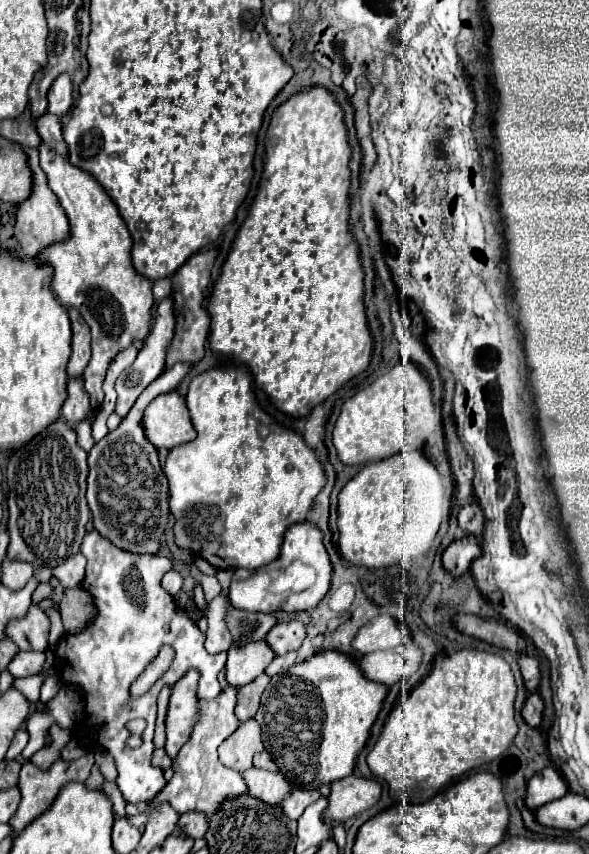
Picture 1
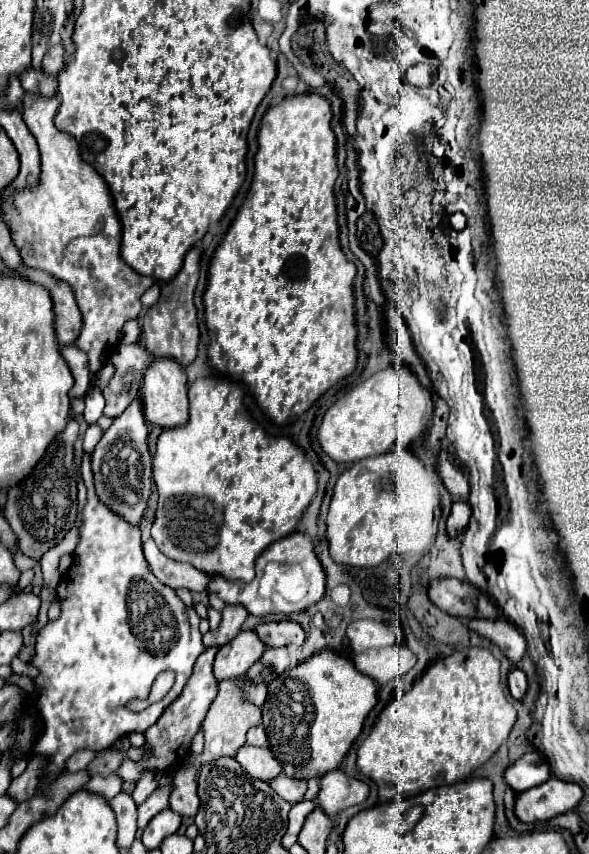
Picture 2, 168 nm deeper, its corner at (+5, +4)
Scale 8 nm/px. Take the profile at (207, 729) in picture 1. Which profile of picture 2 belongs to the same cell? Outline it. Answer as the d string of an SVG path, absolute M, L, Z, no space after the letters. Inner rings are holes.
M171 786L157 788L143 804L137 806L137 810L139 810L139 822L137 822L137 824L139 824L141 830L149 824L149 820L151 820L157 812L161 812L163 808L169 806L169 794L171 794Z

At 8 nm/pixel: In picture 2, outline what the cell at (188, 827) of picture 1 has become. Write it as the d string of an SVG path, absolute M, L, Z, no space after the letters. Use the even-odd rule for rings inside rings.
M185 766L179 768L173 776L173 790L169 802L171 802L171 810L181 814L183 818L193 818L199 810L195 774L197 774L195 766Z

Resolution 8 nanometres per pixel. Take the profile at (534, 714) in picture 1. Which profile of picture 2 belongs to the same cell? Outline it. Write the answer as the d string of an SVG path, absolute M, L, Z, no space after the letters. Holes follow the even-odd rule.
M519 668L509 670L509 692L515 700L521 700L527 692L527 678Z

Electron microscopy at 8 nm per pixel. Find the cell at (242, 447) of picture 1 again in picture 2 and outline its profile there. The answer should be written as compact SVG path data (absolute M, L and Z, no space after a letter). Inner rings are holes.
M201 378L189 386L189 420L185 426L167 428L159 434L157 450L153 456L153 480L159 486L157 488L159 490L159 506L157 506L155 522L151 526L151 536L155 538L157 546L163 550L163 554L173 558L175 562L189 562L197 570L205 572L207 576L221 576L229 582L233 582L233 580L251 582L255 578L255 570L253 570L255 558L269 544L273 544L275 540L279 540L283 536L289 536L291 532L297 530L297 522L299 522L303 510L307 508L307 504L311 502L311 498L317 492L317 474L315 474L313 464L305 458L303 450L299 446L295 446L287 437L272 438L267 436L265 430L259 428L257 422L243 408L243 388L239 382L235 382L231 378Z

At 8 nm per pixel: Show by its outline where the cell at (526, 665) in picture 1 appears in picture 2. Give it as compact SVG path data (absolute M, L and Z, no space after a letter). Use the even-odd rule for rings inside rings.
M471 618L469 630L479 636L485 636L493 644L497 644L511 658L513 664L517 664L527 650L527 642L525 642L523 634L507 618L499 618L499 620Z

